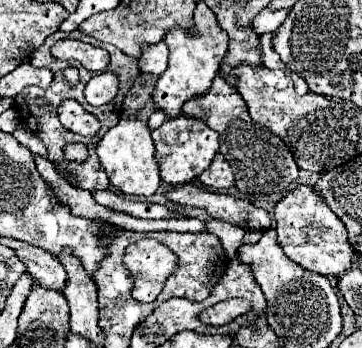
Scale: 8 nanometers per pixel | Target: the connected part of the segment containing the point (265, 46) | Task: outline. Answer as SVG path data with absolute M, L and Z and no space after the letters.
M262 35L260 43L258 43L258 49L260 49L260 55L262 55L262 65L270 67L270 69L282 69L282 71L286 71L286 65L282 65L278 53L272 49L270 39L272 39L272 35Z

